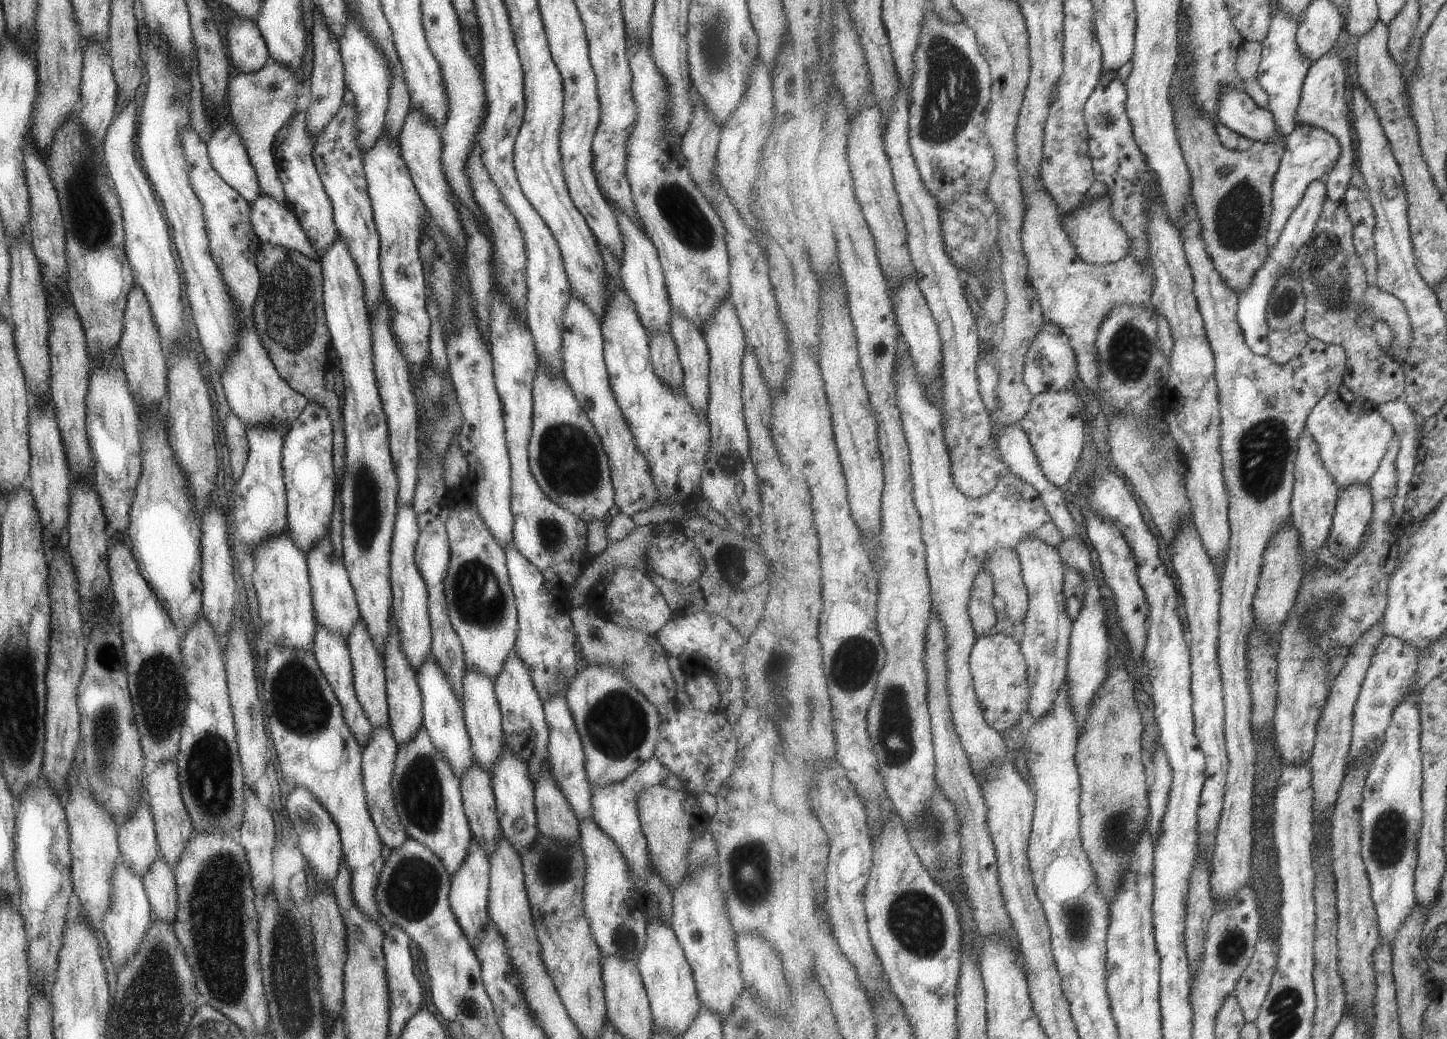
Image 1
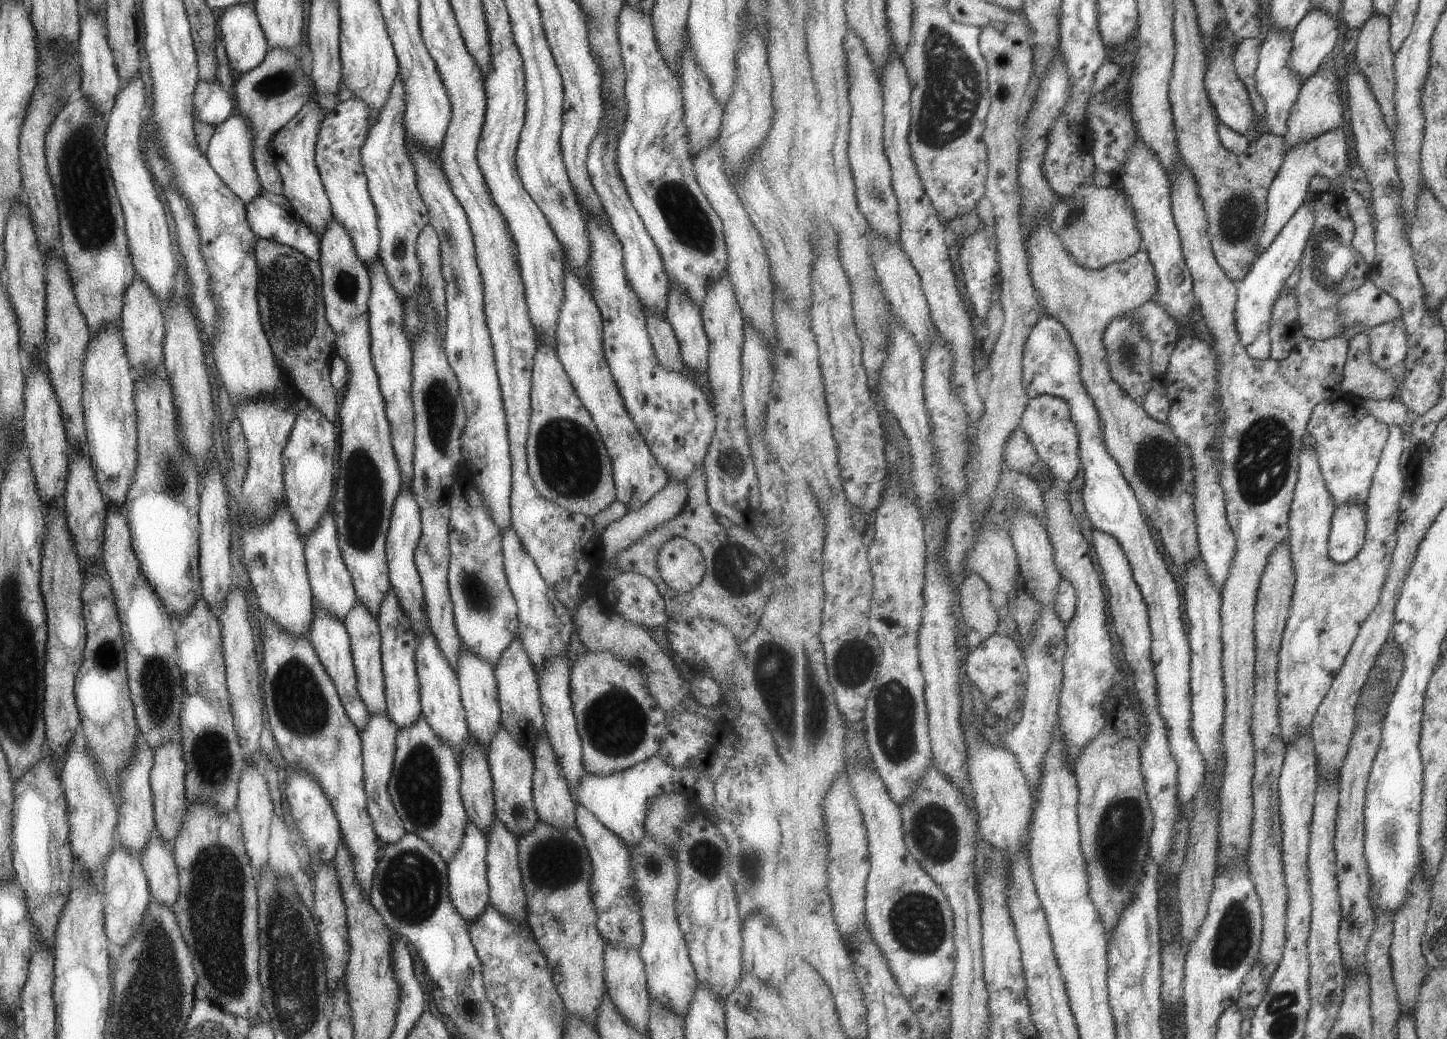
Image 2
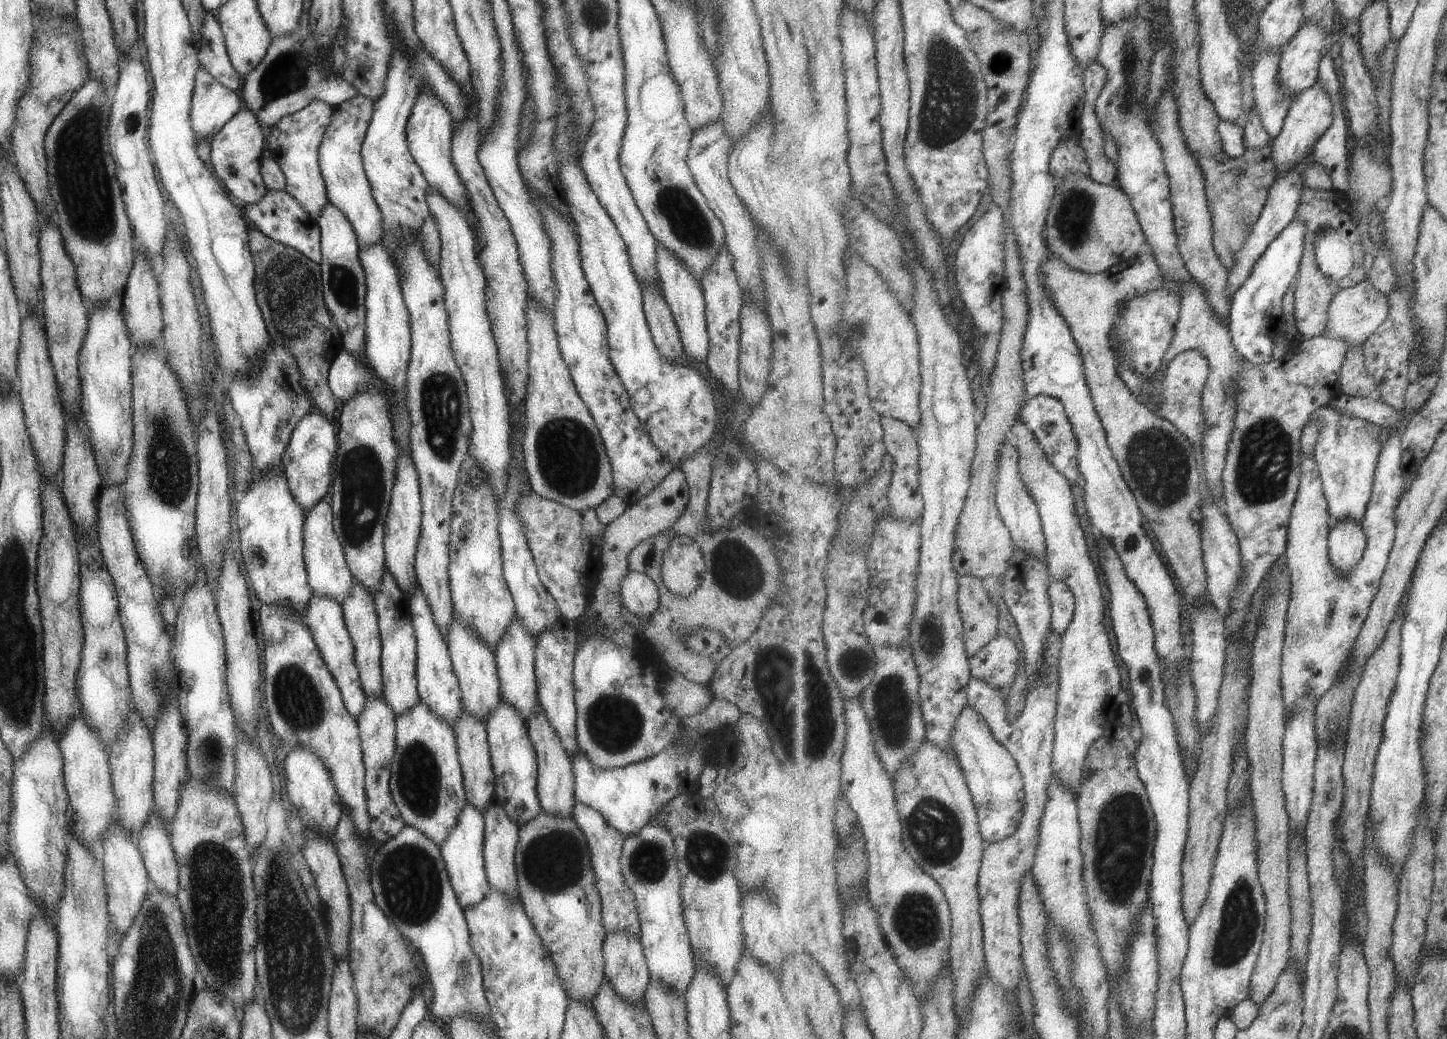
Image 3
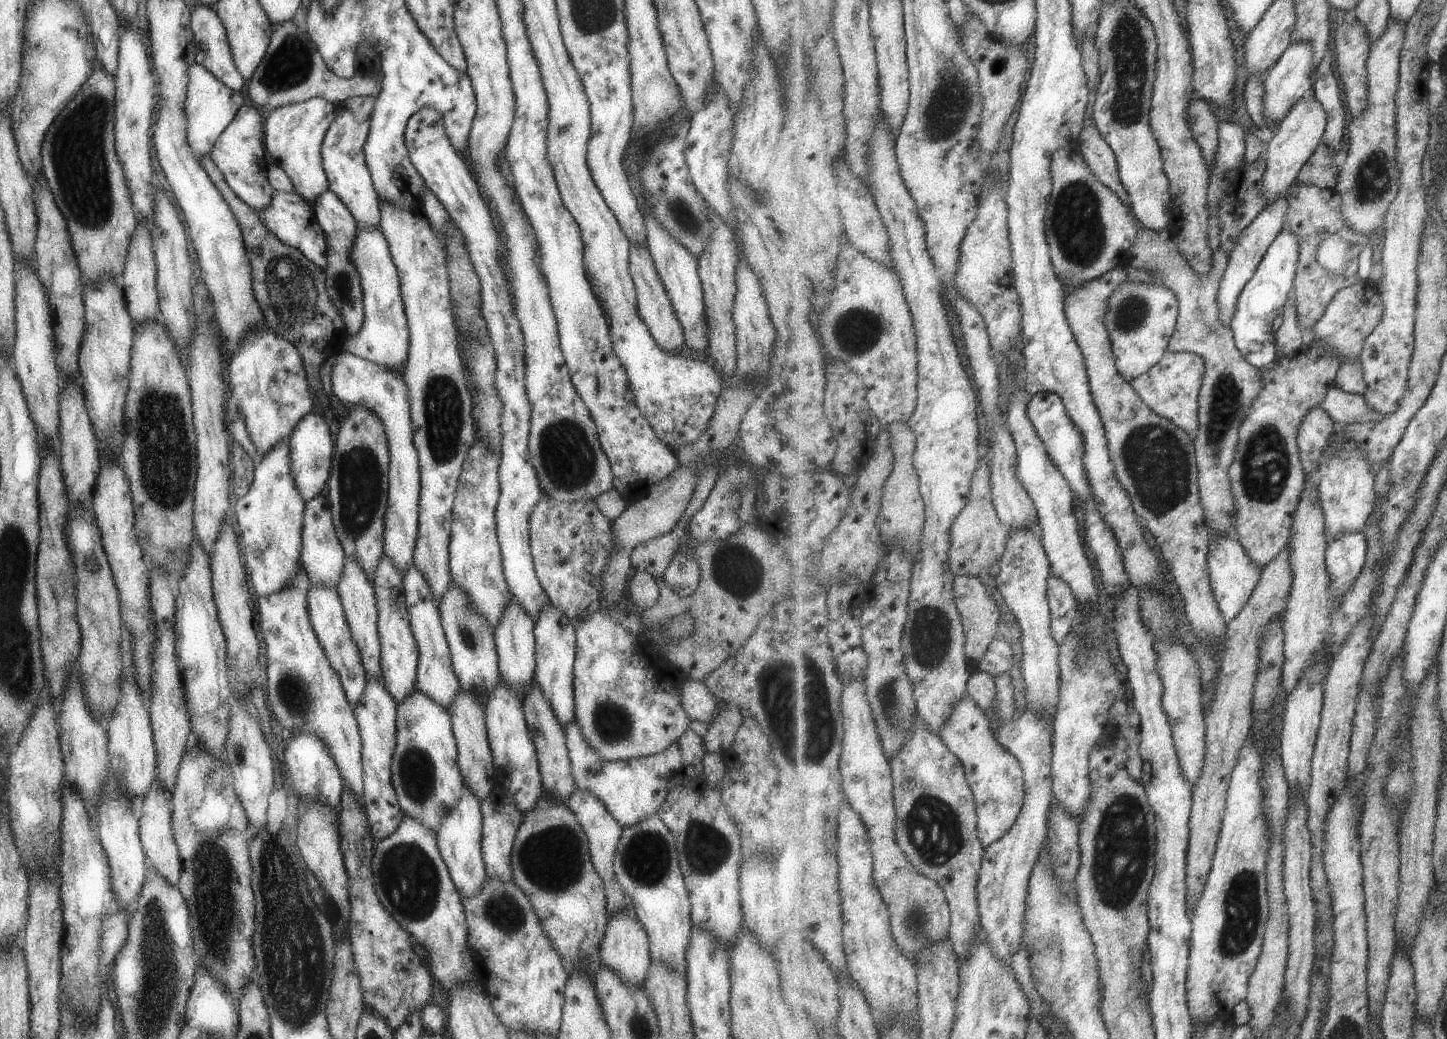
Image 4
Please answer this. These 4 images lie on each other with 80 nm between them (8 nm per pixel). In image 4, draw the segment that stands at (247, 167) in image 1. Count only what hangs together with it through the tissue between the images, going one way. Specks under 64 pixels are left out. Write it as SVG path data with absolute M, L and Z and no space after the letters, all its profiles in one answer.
M241 106L227 128L219 133L209 154L234 196L256 212L269 208L267 204L271 202L274 192L267 181L270 160L262 142L261 119L262 115L254 106Z

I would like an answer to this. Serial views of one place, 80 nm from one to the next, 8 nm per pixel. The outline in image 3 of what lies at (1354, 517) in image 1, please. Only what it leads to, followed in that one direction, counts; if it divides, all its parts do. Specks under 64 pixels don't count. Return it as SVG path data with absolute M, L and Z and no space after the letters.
M1353 519L1333 522L1328 538L1328 553L1332 563L1344 573L1353 572L1362 561L1368 545L1363 523Z

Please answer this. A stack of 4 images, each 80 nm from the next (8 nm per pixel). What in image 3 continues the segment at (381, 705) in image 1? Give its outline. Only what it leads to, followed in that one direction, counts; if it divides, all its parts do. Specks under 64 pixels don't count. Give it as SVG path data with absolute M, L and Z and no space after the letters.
M352 578L350 593L342 600L340 607L342 608L345 626L353 643L354 663L358 670L364 695L366 697L381 697L380 638L373 598Z

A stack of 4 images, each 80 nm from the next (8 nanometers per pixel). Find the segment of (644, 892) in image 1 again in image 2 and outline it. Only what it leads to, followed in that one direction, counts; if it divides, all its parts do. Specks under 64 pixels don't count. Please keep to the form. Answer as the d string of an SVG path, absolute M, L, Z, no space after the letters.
M659 755L638 762L632 767L607 776L583 773L575 792L575 802L583 805L601 824L617 835L628 847L636 845L644 836L645 811L650 800L661 793L681 793L692 786L695 778L688 770L672 767Z

